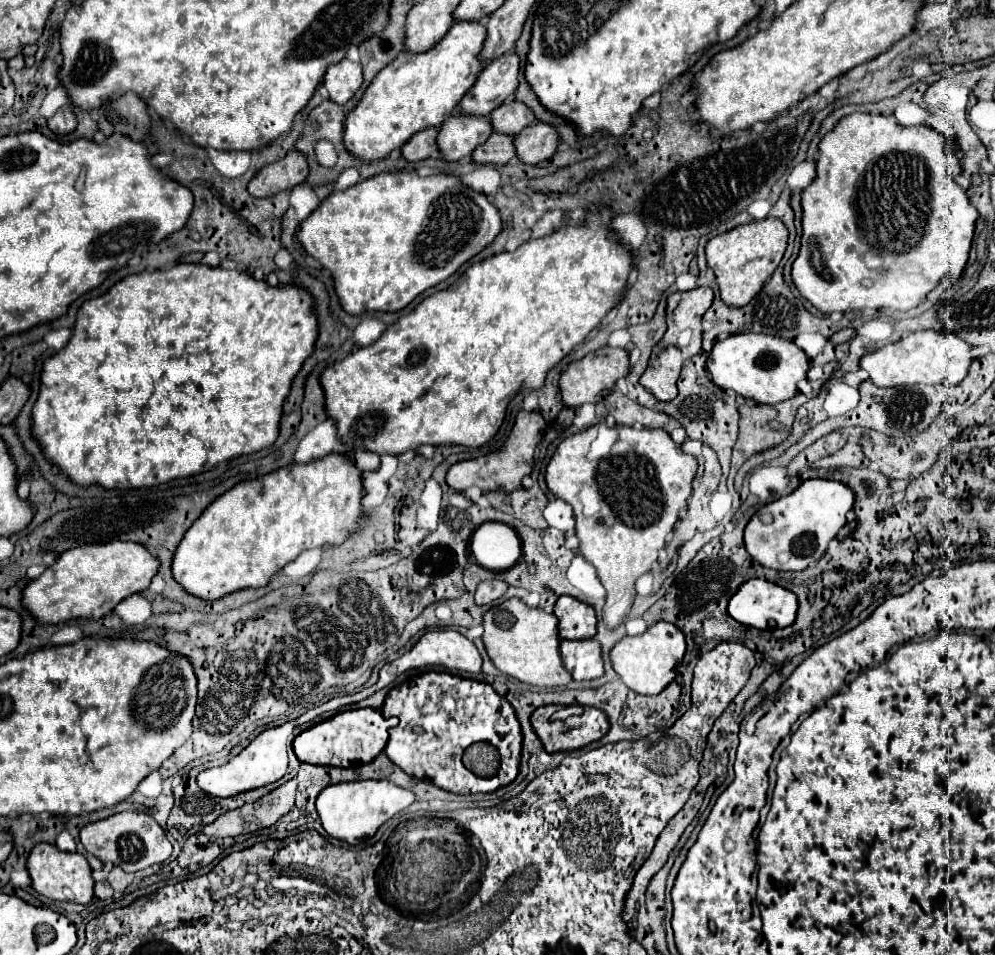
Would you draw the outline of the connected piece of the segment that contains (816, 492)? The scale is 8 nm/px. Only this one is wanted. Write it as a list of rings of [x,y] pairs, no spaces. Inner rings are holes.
[[[805,480],[795,492],[761,508],[745,528],[745,548],[753,560],[773,570],[805,570],[815,564],[829,542],[847,524],[855,492],[839,480]]]

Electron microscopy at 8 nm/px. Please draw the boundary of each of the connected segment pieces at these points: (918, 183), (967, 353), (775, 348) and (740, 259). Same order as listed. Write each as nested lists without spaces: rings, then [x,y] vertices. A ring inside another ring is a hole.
[[[855,112],[855,114],[839,120],[839,124],[819,142],[821,158],[817,160],[817,178],[803,192],[801,252],[799,252],[797,260],[793,262],[793,272],[791,272],[793,284],[797,286],[801,296],[805,296],[819,312],[831,314],[831,312],[853,312],[853,310],[863,310],[863,308],[875,308],[875,310],[893,308],[893,310],[905,312],[905,310],[917,308],[945,276],[953,274],[955,282],[961,278],[961,274],[967,266],[967,260],[969,260],[969,250],[971,250],[979,212],[967,198],[967,192],[957,184],[957,176],[961,174],[961,164],[955,156],[957,146],[951,144],[947,150],[947,144],[949,144],[949,140],[941,132],[937,132],[929,126],[901,126],[895,116],[871,116],[871,114],[861,114],[861,112]],[[865,254],[879,258],[881,264],[877,264],[875,270],[869,268],[863,260]]]
[[[919,330],[909,334],[907,338],[901,338],[895,344],[865,354],[861,358],[861,368],[869,372],[873,384],[889,388],[913,384],[941,384],[943,380],[947,380],[949,384],[957,384],[969,374],[971,362],[973,362],[971,346],[965,340],[957,338],[955,334]]]
[[[733,334],[717,340],[707,360],[711,380],[723,390],[735,390],[739,396],[755,400],[757,404],[779,404],[793,398],[799,388],[797,382],[807,378],[811,360],[791,340],[767,334]]]
[[[765,218],[741,224],[707,242],[707,264],[715,272],[719,292],[725,304],[739,308],[749,304],[759,294],[765,280],[777,270],[781,262],[787,248],[787,238],[789,230],[779,218]]]

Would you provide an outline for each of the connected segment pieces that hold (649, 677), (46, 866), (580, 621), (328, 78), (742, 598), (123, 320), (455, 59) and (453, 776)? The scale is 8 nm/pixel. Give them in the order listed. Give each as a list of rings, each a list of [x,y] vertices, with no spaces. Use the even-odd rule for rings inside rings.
[[[657,622],[639,636],[625,636],[623,640],[619,640],[611,650],[611,660],[615,672],[633,692],[651,696],[659,694],[661,690],[665,690],[665,686],[669,686],[669,682],[673,682],[685,650],[685,634],[681,634],[681,630],[677,630],[677,626],[673,626],[671,622]]]
[[[41,842],[31,850],[29,860],[27,860],[27,870],[31,876],[33,888],[41,896],[47,896],[51,900],[67,900],[67,902],[75,902],[75,904],[89,904],[93,898],[95,880],[91,876],[91,866],[89,866],[87,858],[77,852],[75,854],[61,852],[57,846]]]
[[[561,596],[555,604],[555,616],[559,618],[559,634],[567,640],[585,640],[597,634],[595,608],[575,600],[573,596]]]
[[[341,60],[339,64],[333,64],[327,68],[327,74],[323,78],[323,86],[327,88],[329,96],[337,104],[349,102],[355,92],[363,84],[363,70],[359,64],[351,60]]]
[[[753,578],[753,580],[747,580],[739,586],[739,590],[733,594],[733,598],[729,600],[729,614],[745,624],[745,626],[751,626],[751,628],[757,628],[757,630],[765,630],[769,628],[769,620],[775,620],[777,628],[785,628],[789,626],[791,622],[795,622],[795,614],[797,614],[797,596],[769,580],[763,580],[763,578]]]
[[[177,264],[169,270],[125,276],[103,296],[91,298],[79,308],[69,344],[45,360],[41,372],[41,392],[33,406],[33,434],[43,446],[45,456],[53,464],[67,470],[69,478],[81,486],[101,484],[103,488],[149,488],[165,484],[177,476],[185,478],[207,472],[223,460],[253,454],[269,448],[277,440],[285,398],[291,394],[293,378],[303,368],[305,360],[315,352],[317,336],[319,326],[313,310],[313,296],[301,286],[269,286],[263,280],[255,280],[245,270],[225,270],[209,264]]]
[[[455,22],[431,50],[421,54],[403,50],[375,76],[361,102],[349,112],[343,134],[345,148],[363,160],[377,160],[401,148],[413,134],[441,126],[443,118],[459,108],[465,92],[477,82],[481,70],[485,70],[485,62],[481,60],[483,42],[483,24]]]
[[[447,672],[419,674],[411,684],[395,686],[383,704],[385,718],[397,718],[399,724],[389,728],[385,754],[407,774],[429,780],[435,786],[455,794],[495,792],[511,784],[519,774],[523,734],[513,706],[499,696],[491,684],[461,678]],[[476,742],[495,744],[501,754],[501,770],[493,778],[477,778],[461,766],[465,746]]]

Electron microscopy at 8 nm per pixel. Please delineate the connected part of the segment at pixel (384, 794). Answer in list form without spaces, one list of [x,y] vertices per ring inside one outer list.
[[[357,780],[357,782],[339,782],[333,786],[327,786],[325,790],[321,790],[315,804],[317,804],[319,820],[325,832],[333,838],[353,844],[361,838],[375,836],[381,824],[385,824],[397,812],[409,808],[413,802],[415,802],[415,794],[411,790],[393,786],[393,782]]]

